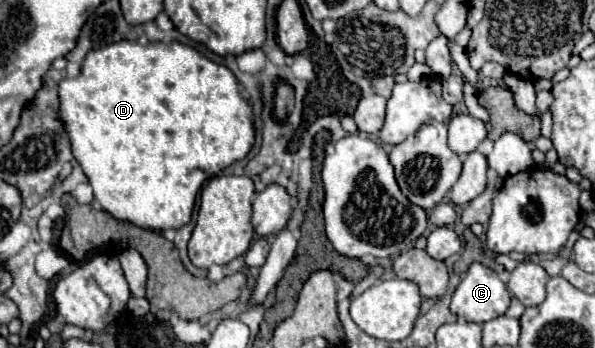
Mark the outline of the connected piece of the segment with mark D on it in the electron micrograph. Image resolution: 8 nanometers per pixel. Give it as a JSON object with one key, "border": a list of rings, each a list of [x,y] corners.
{"border":[[[118,41],[112,45],[106,45],[104,49],[94,49],[86,55],[82,63],[82,73],[76,79],[64,79],[60,81],[60,119],[64,121],[64,129],[68,129],[70,141],[72,141],[72,153],[78,159],[80,167],[90,179],[90,185],[94,189],[94,199],[102,205],[104,211],[114,215],[120,221],[130,221],[142,229],[150,231],[164,231],[164,229],[180,229],[192,219],[192,211],[196,205],[196,195],[200,193],[202,185],[220,175],[226,167],[230,167],[236,161],[242,161],[248,151],[254,145],[254,113],[248,99],[242,97],[240,85],[234,77],[234,73],[220,63],[210,61],[200,51],[196,51],[190,45],[172,41],[172,43],[148,43],[138,45],[136,41]]]}

